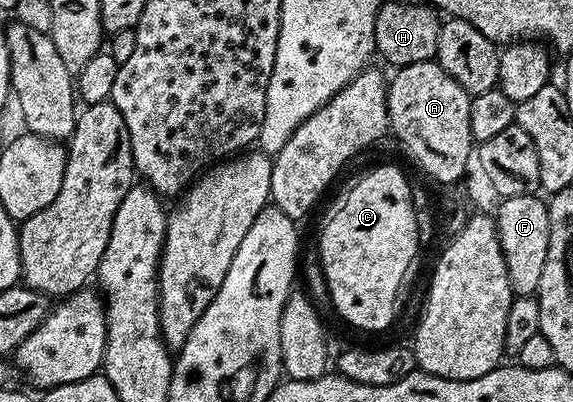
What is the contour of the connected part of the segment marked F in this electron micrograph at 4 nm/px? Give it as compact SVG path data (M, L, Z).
M538 195L509 196L498 201L499 212L494 213L495 229L499 231L501 250L505 258L505 266L509 274L511 290L515 296L535 296L539 290L541 273L545 271L545 258L549 254L549 214L548 205L539 201Z

